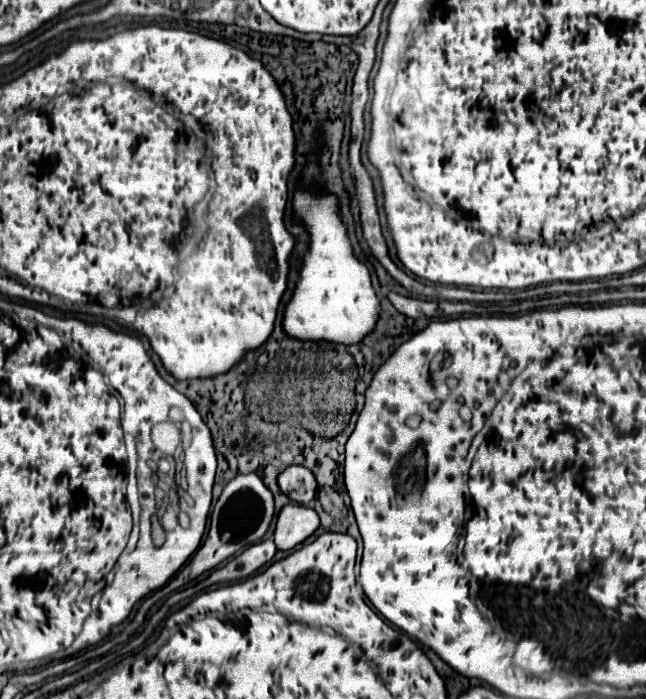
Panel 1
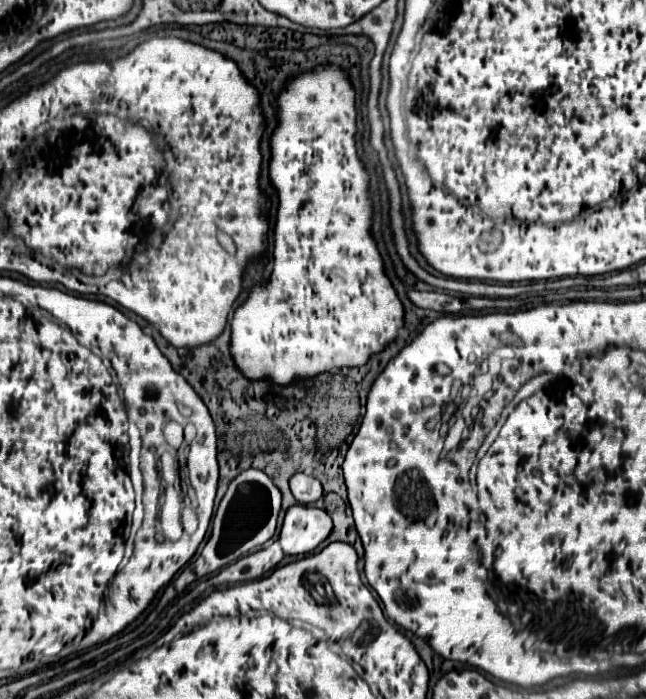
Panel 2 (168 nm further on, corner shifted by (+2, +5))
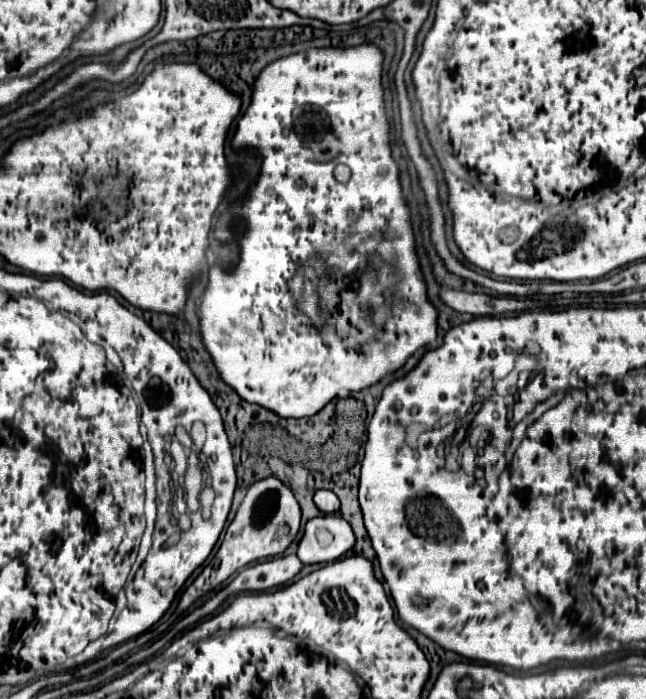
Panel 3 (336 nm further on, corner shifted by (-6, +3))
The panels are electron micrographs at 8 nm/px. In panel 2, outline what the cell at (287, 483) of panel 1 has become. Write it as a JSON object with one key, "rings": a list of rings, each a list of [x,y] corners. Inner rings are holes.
{"rings":[[[296,472],[290,478],[290,490],[294,498],[302,504],[314,504],[318,498],[322,498],[322,486],[314,476]]]}

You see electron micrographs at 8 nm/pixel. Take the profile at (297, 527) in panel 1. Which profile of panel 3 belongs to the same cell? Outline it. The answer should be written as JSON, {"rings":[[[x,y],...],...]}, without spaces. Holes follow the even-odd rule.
{"rings":[[[324,514],[308,520],[296,554],[304,564],[328,564],[352,550],[354,542],[354,532],[346,520]]]}

